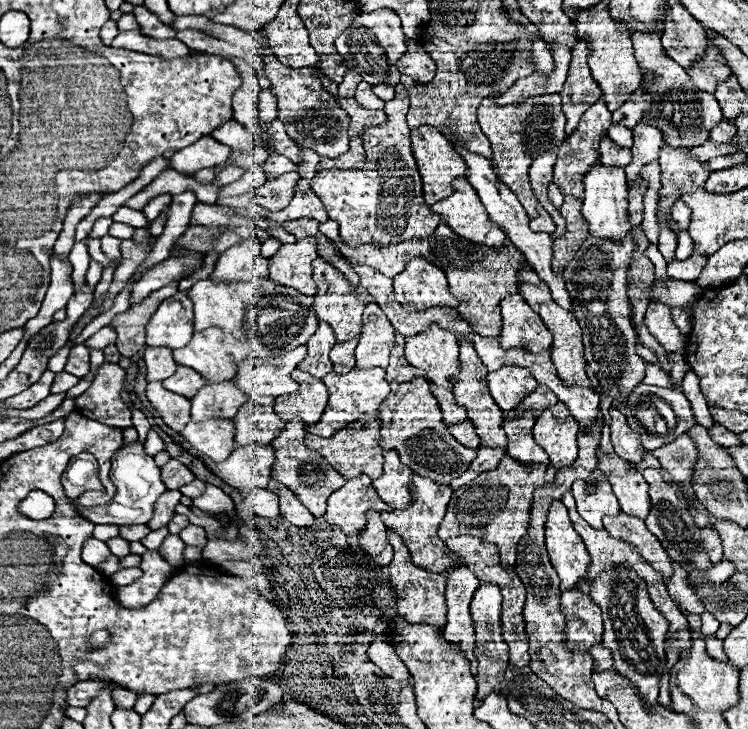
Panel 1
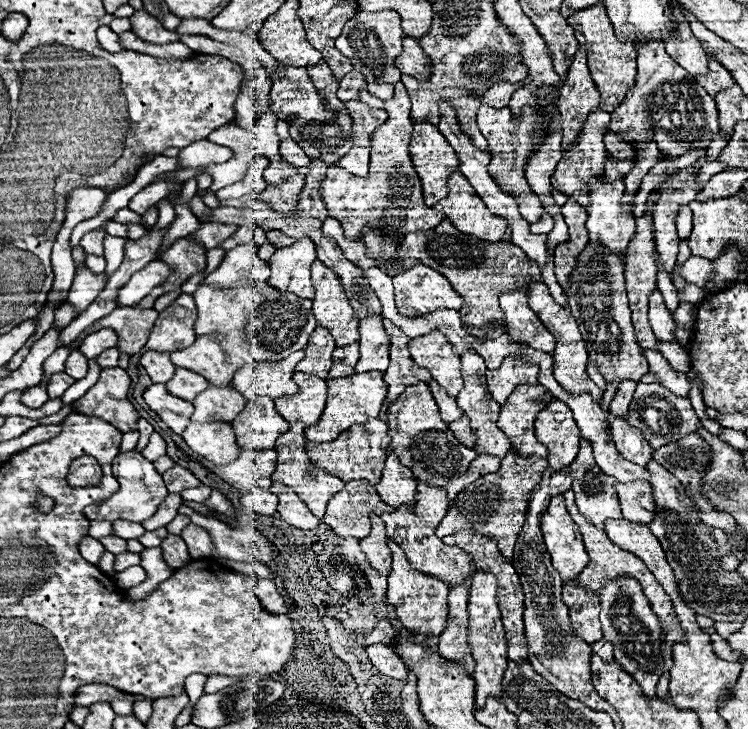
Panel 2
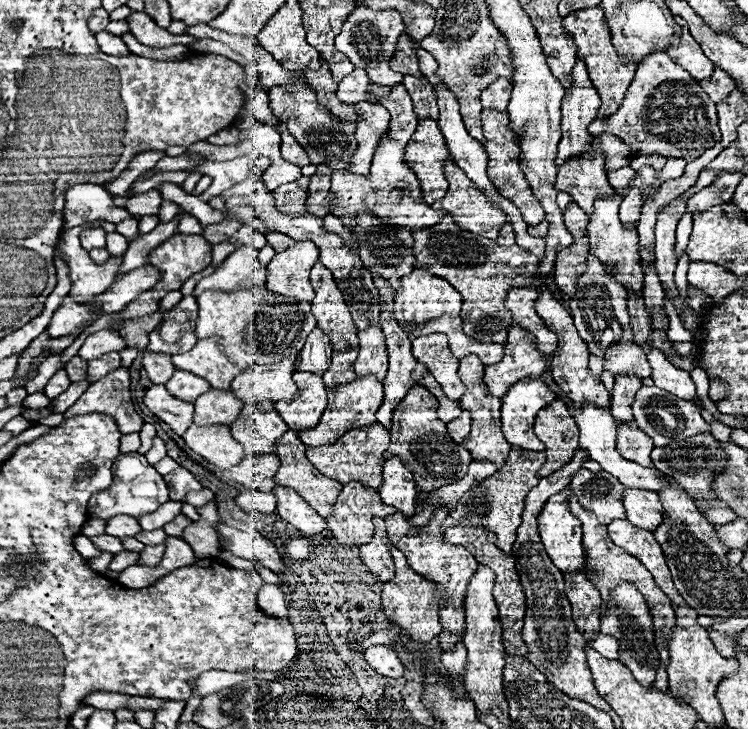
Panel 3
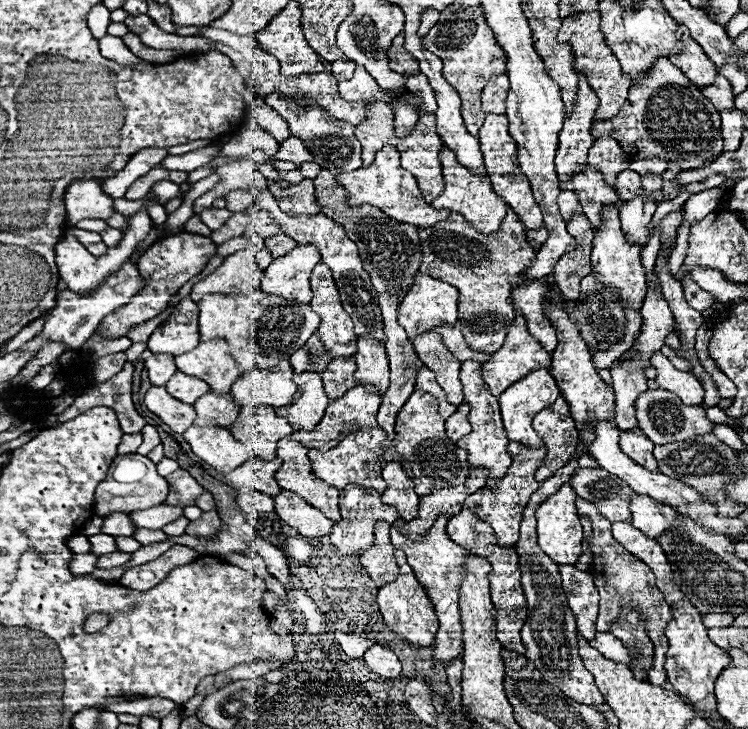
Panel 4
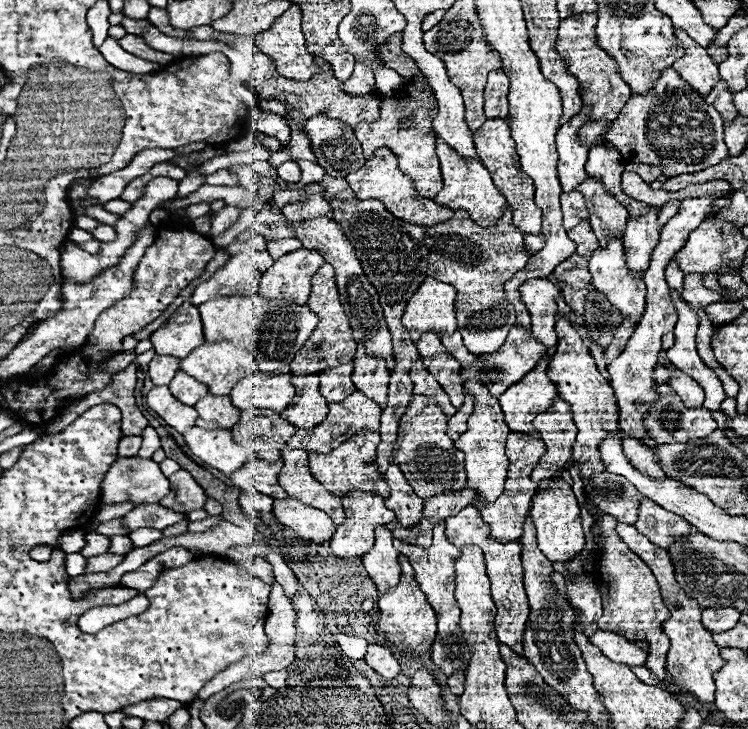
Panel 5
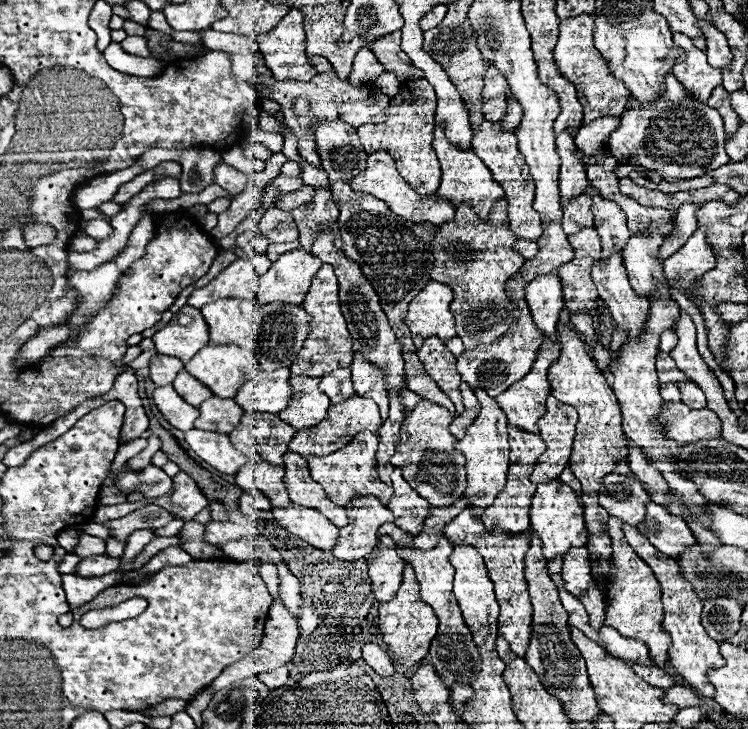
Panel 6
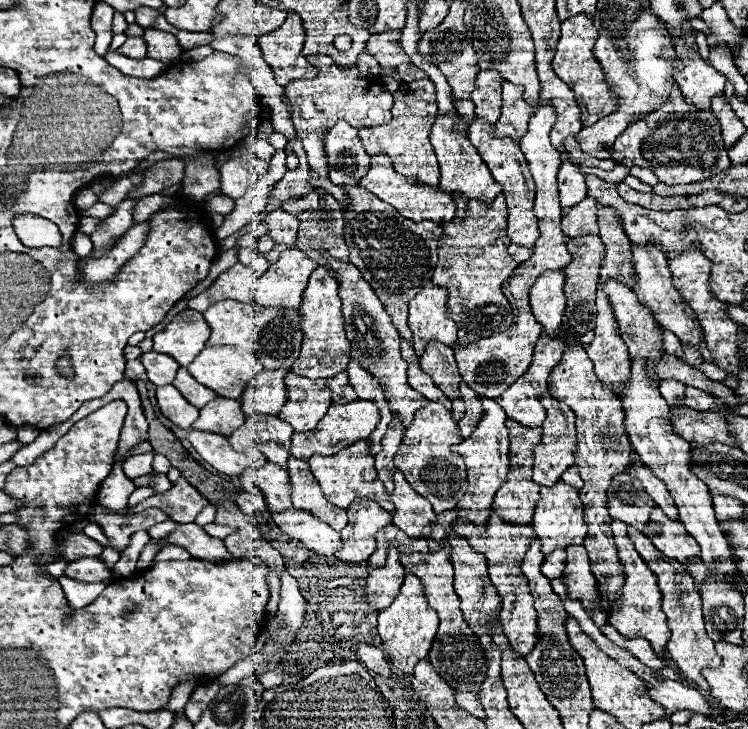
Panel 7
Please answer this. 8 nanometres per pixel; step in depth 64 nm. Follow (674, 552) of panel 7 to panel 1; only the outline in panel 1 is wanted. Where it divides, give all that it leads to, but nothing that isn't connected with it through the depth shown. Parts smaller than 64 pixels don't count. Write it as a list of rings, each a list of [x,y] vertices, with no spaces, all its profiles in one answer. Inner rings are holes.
[[[630,472],[624,478],[608,476],[614,494],[620,502],[620,510],[634,518],[648,518],[650,514],[650,496],[648,496],[648,484],[640,472]]]

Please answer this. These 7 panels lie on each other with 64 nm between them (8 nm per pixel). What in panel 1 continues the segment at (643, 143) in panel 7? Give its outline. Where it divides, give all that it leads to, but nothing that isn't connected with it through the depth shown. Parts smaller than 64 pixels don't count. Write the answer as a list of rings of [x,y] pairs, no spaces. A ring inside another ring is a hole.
[[[636,32],[632,34],[632,42],[634,42],[634,52],[636,52],[636,62],[642,74],[644,76],[654,74],[660,80],[654,82],[650,88],[640,86],[638,90],[634,90],[630,98],[618,110],[612,112],[612,122],[626,126],[628,130],[634,130],[640,120],[646,120],[650,126],[656,126],[660,130],[666,146],[674,146],[674,148],[702,146],[710,138],[712,128],[716,128],[718,122],[722,120],[722,112],[714,94],[698,90],[692,84],[688,72],[664,54],[660,34]]]

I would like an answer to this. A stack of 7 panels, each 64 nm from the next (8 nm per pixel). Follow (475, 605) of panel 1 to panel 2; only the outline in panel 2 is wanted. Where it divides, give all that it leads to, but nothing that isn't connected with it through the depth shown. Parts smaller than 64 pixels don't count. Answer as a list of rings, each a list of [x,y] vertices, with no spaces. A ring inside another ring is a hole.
[[[478,570],[472,576],[472,588],[468,598],[468,646],[472,648],[472,658],[476,662],[474,672],[470,672],[470,678],[476,682],[476,706],[482,708],[486,704],[486,698],[498,698],[502,700],[502,676],[508,664],[506,656],[506,640],[504,640],[504,628],[500,620],[500,610],[496,602],[496,576],[492,572]]]

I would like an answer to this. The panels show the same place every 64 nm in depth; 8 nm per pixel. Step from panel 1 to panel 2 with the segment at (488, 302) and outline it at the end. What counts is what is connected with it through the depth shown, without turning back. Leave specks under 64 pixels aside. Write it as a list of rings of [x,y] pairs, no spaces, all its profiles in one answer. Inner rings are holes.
[[[446,218],[432,230],[410,232],[404,244],[398,248],[398,254],[402,258],[402,264],[406,264],[406,258],[410,258],[412,262],[420,262],[434,268],[436,272],[442,272],[442,276],[450,280],[452,288],[464,298],[464,304],[460,308],[462,324],[468,334],[478,338],[496,340],[506,334],[504,312],[498,304],[500,294],[524,288],[528,282],[540,280],[538,264],[534,264],[534,260],[530,260],[518,246],[510,242],[510,228],[506,228],[502,242],[486,242],[454,230],[454,224]],[[346,236],[336,238],[336,242],[338,242],[338,246],[342,248],[342,252],[346,252],[346,256],[352,258],[352,262],[358,264],[362,270],[368,270],[368,268],[372,268],[372,266],[378,266],[374,260],[366,258],[366,250],[364,250],[362,242],[352,240],[352,238],[346,238]]]

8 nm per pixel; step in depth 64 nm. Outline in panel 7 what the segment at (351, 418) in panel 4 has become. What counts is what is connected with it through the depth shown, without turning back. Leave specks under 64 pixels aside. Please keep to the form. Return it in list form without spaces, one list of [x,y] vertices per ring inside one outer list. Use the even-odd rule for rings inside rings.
[[[356,400],[356,402],[348,402],[348,404],[332,404],[314,430],[292,436],[290,454],[294,458],[304,458],[304,460],[308,460],[314,454],[324,454],[324,456],[338,454],[340,450],[352,446],[354,442],[368,438],[370,430],[374,430],[374,424],[378,424],[378,410],[376,410],[374,402]]]

